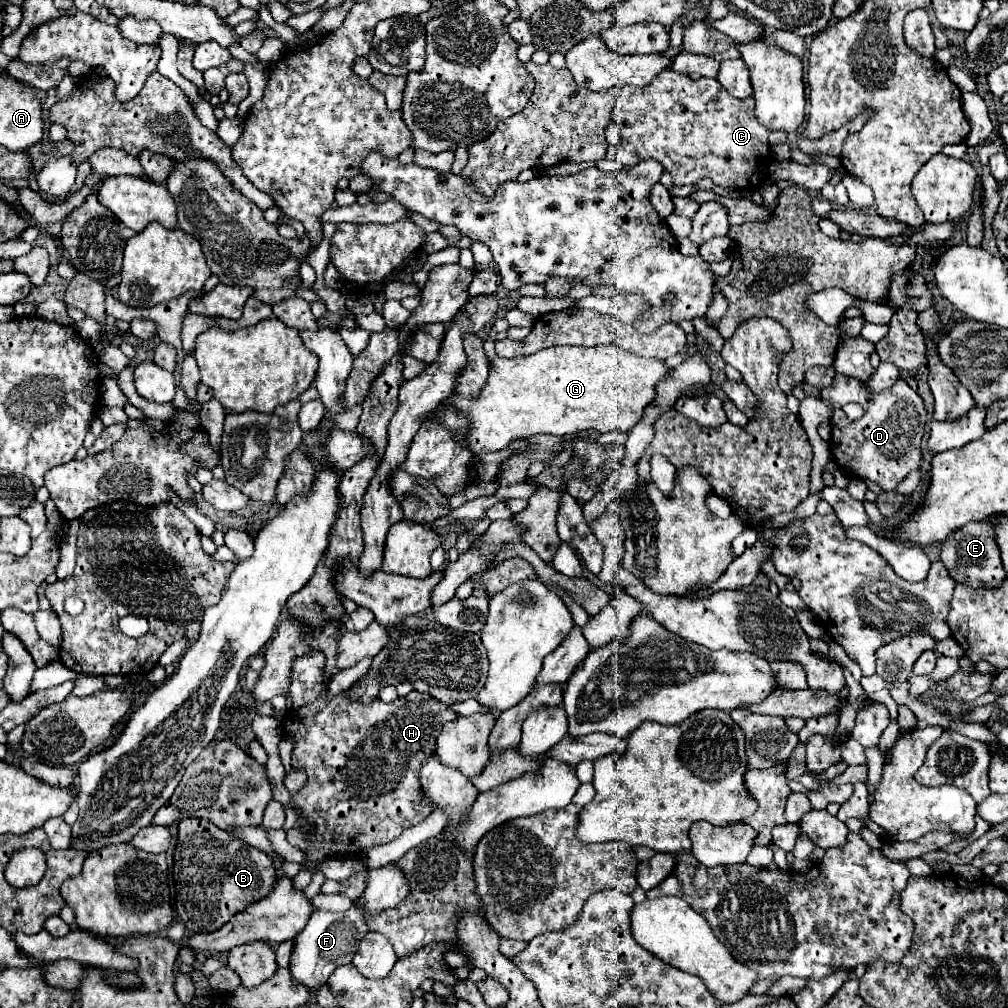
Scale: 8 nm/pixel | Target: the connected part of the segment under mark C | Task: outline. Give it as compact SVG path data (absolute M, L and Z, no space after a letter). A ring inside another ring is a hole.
M666 70L644 88L622 88L620 98L614 102L610 120L618 124L622 136L618 160L624 166L634 166L648 158L658 160L672 176L674 186L696 184L702 178L710 178L714 184L728 190L750 190L756 188L768 174L768 164L772 160L772 150L768 148L770 130L756 120L752 96L744 100L734 98L716 78L692 80L686 74Z

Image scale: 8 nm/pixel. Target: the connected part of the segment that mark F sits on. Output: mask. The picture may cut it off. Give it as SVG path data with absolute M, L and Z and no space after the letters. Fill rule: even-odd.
M396 862L368 868L366 888L358 900L354 900L352 908L346 912L314 912L304 926L302 932L294 938L294 948L290 956L290 976L294 982L314 990L328 982L328 976L344 964L350 964L360 940L368 934L368 918L378 916L388 908L396 908L410 894L410 884Z

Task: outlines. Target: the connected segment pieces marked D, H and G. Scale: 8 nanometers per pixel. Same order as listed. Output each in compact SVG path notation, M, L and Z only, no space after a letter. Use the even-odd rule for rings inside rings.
M840 374L834 376L828 388L820 390L820 398L832 406L832 438L828 446L834 462L842 470L858 478L868 478L876 482L884 490L884 494L880 494L876 500L876 506L882 516L898 514L904 508L906 496L896 494L894 488L906 478L910 470L918 470L922 462L920 440L924 436L926 426L926 408L922 398L902 378L892 388L880 394L870 394L864 390L860 380L852 380L850 376ZM848 402L862 404L866 414L860 420L850 422L842 410L842 406Z
M416 690L402 698L400 704L384 704L374 700L372 704L362 706L360 702L350 700L346 692L334 696L332 700L320 696L310 706L292 712L292 716L284 716L284 732L296 738L292 768L304 770L308 776L304 786L290 794L292 808L296 808L308 820L308 826L294 824L294 828L286 832L288 842L304 850L310 860L316 862L332 856L356 856L372 846L388 844L406 828L422 822L432 812L432 806L424 806L420 802L420 766L434 754L442 724L454 718L456 714L450 710L450 706Z
M484 340L484 352L490 362L488 384L482 388L480 398L466 400L456 398L456 408L468 416L472 422L472 430L468 432L466 444L474 454L480 452L496 452L508 446L508 442L516 438L530 438L536 434L552 434L552 436L574 436L582 430L630 430L640 422L644 410L656 398L656 384L666 378L672 368L666 366L660 358L644 358L632 352L622 350L618 344L604 344L594 348L582 346L554 346L538 350L536 354L524 358L498 358L494 350L494 340Z

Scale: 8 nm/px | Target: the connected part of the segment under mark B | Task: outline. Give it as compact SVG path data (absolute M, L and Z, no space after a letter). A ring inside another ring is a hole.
M184 818L178 824L172 874L176 882L174 906L186 930L192 934L220 930L234 914L268 896L276 882L274 864L262 850L200 818Z

